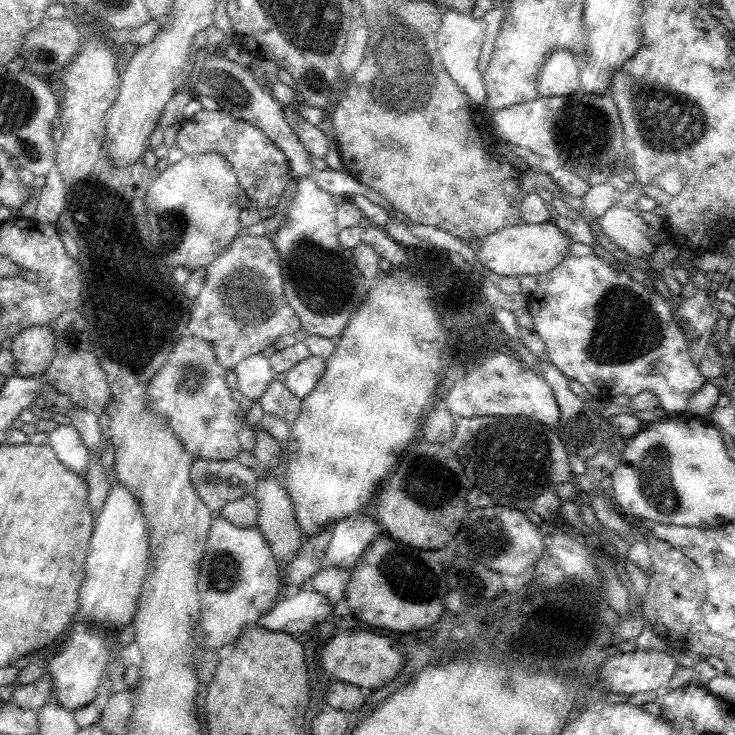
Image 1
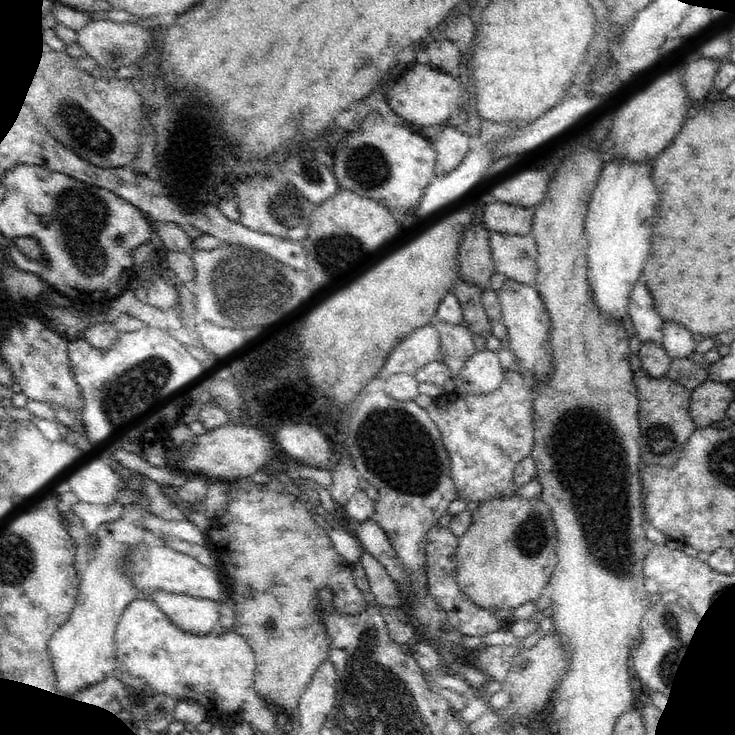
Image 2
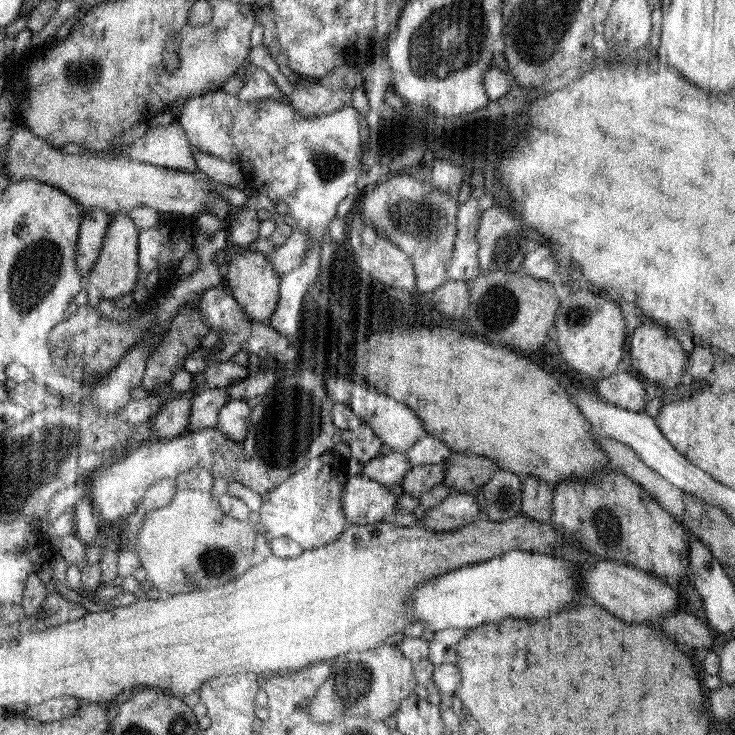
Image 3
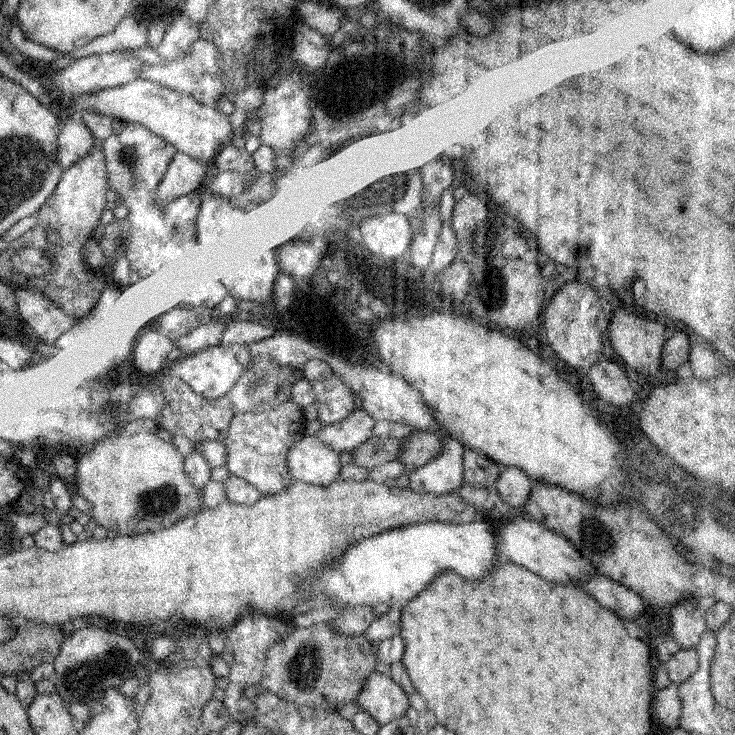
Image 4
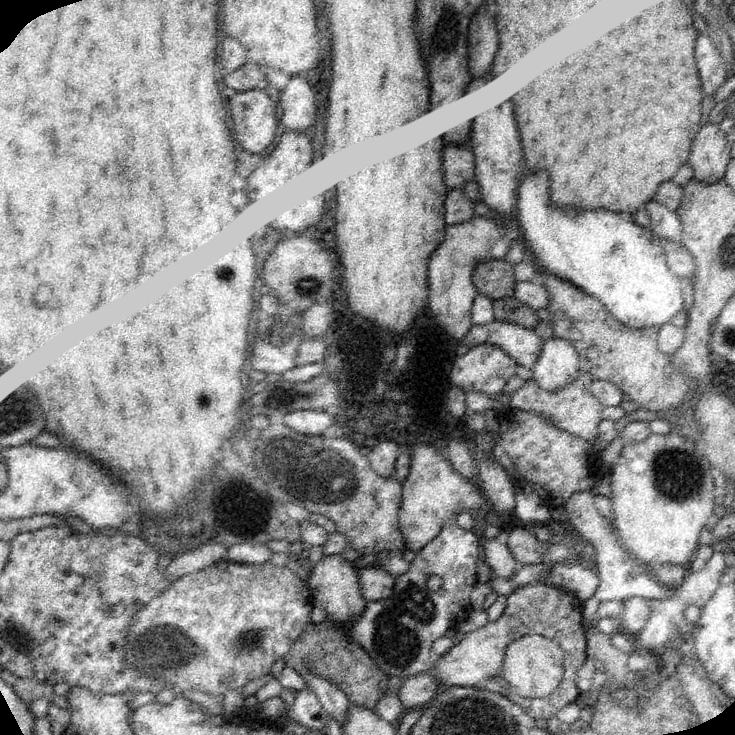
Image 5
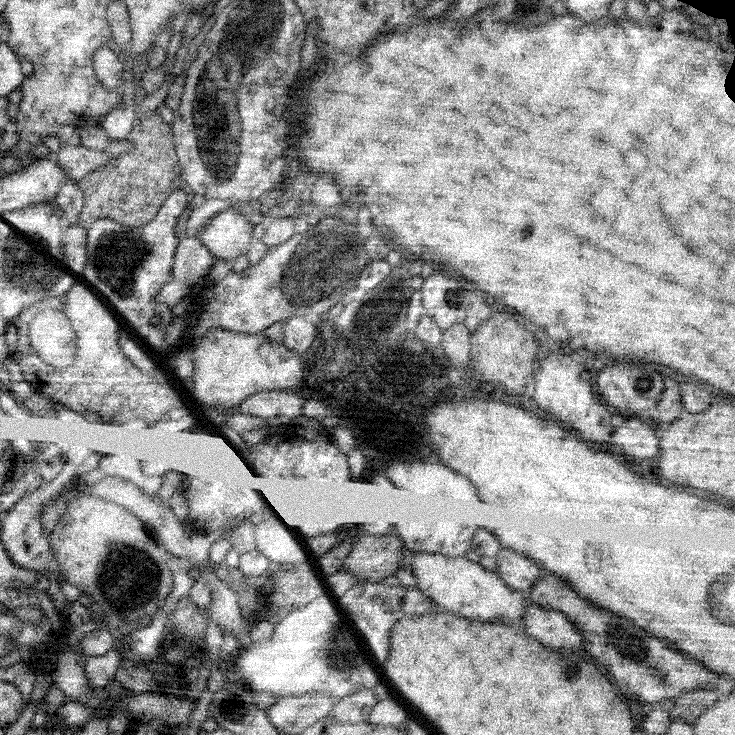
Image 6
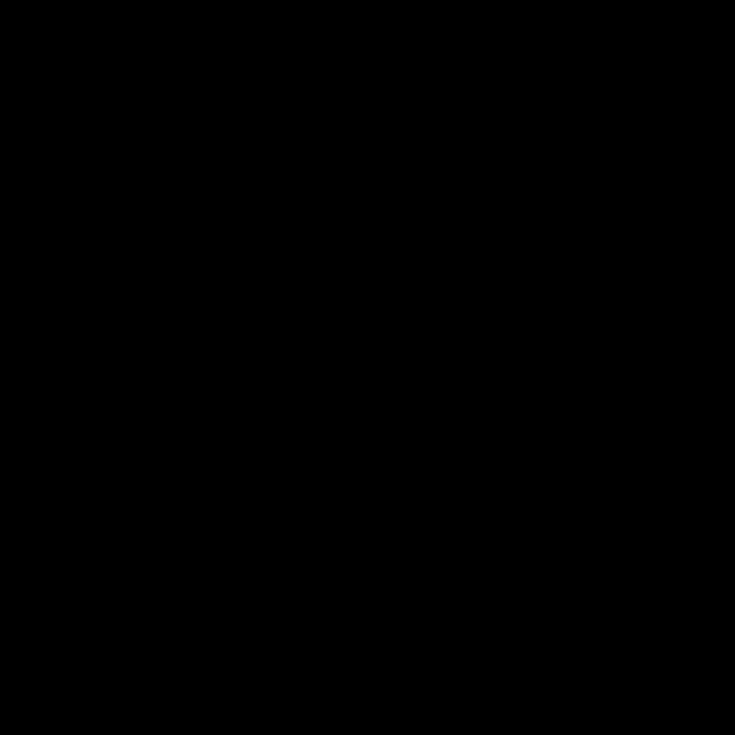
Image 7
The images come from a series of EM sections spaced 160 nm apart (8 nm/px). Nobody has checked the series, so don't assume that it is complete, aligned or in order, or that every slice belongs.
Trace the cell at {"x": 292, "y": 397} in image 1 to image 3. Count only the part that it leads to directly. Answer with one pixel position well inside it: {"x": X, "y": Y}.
{"x": 387, "y": 469}

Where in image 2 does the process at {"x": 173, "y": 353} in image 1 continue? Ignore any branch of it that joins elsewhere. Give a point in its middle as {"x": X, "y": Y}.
{"x": 524, "y": 315}

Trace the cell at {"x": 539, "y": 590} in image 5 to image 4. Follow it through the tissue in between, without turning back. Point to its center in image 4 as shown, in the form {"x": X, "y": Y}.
{"x": 74, "y": 209}

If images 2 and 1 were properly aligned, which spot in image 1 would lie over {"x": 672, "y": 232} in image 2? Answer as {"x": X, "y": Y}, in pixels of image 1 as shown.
{"x": 72, "y": 528}

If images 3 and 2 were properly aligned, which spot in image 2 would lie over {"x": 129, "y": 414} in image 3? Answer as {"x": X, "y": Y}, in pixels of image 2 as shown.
{"x": 354, "y": 602}

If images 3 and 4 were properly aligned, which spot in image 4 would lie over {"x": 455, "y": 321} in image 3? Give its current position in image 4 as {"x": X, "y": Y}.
{"x": 440, "y": 293}

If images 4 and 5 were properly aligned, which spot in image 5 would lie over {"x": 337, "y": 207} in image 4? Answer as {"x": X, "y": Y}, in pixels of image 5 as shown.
{"x": 319, "y": 479}

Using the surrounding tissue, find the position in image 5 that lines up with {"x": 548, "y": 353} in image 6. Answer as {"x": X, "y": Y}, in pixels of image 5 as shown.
{"x": 279, "y": 225}

